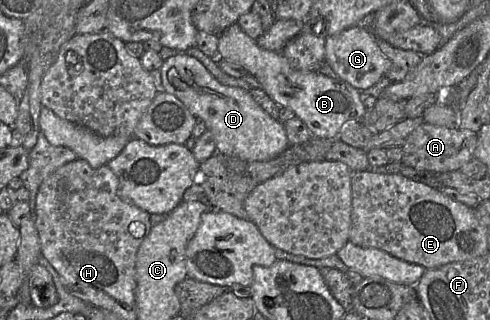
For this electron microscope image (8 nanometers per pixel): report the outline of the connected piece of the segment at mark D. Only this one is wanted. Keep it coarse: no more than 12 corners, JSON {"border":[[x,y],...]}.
{"border":[[177,53],[160,71],[213,134],[216,152],[252,162],[289,148],[249,91]]}

